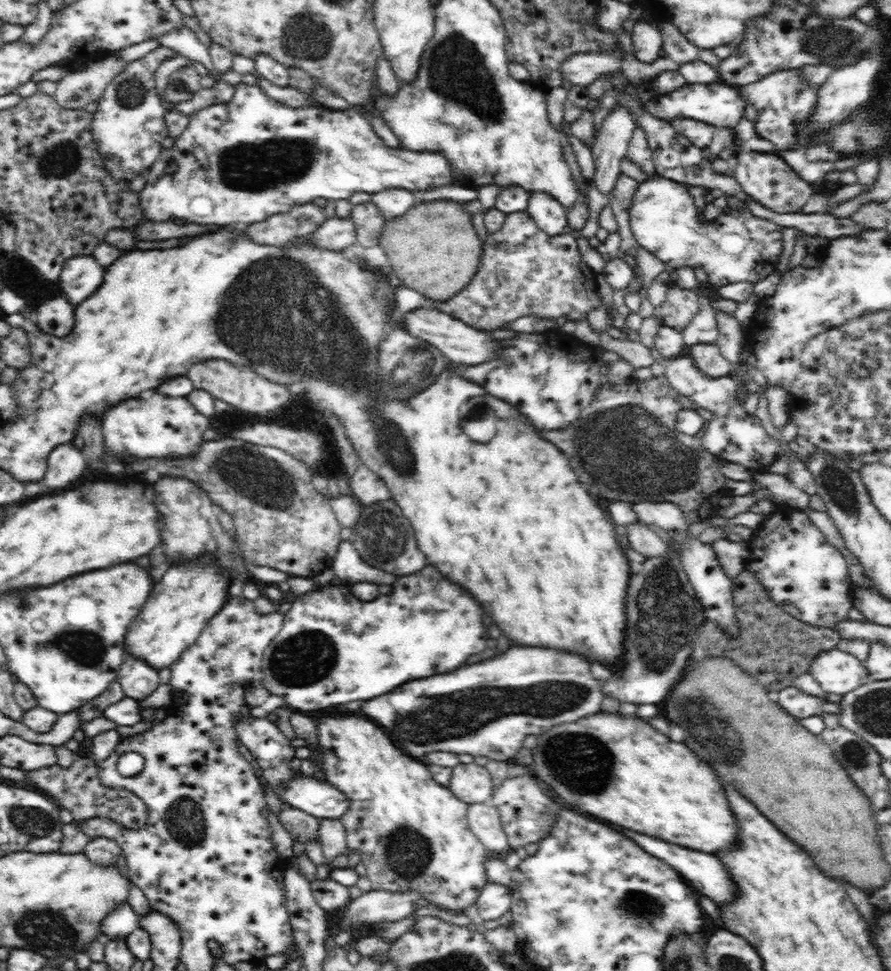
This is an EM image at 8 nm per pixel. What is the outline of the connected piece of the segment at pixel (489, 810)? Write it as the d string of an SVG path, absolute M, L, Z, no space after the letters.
M492 803L468 805L466 820L470 830L490 854L505 857L512 850L499 811Z

